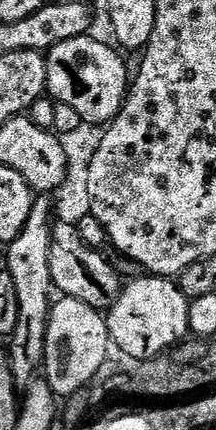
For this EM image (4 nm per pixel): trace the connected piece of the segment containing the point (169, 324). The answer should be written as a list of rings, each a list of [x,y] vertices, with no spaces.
[[[142,276],[128,281],[106,315],[107,333],[120,355],[146,360],[156,358],[188,337],[189,299],[172,279]]]

